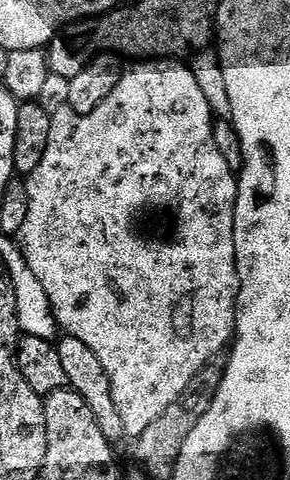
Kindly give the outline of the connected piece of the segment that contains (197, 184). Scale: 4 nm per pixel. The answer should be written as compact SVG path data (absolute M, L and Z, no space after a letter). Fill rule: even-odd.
M149 59L137 63L134 69L126 68L119 83L95 111L82 117L68 107L51 114L53 122L49 128L49 142L41 154L41 162L33 168L27 177L27 215L19 234L19 248L25 255L29 270L39 279L43 291L53 308L53 317L58 326L74 337L74 342L86 345L99 359L109 377L109 396L113 402L116 420L135 439L174 405L184 393L190 392L193 380L201 373L201 368L220 351L230 344L235 329L235 302L237 299L237 260L233 242L233 204L237 201L237 177L219 151L213 138L215 116L197 77L185 63L174 63L169 59ZM147 207L169 209L173 215L184 219L182 229L173 243L145 243L139 237L139 217Z

